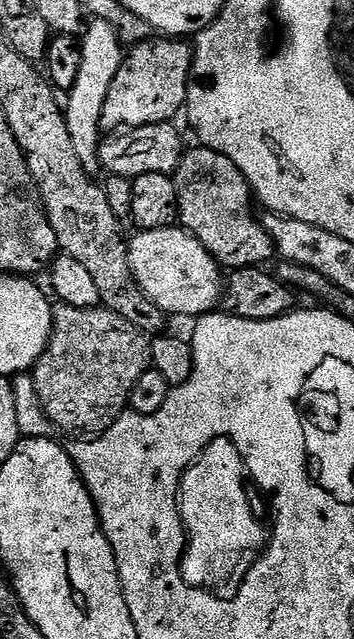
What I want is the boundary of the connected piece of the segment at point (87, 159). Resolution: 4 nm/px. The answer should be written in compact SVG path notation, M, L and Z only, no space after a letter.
M94 19L85 28L80 42L82 45L80 77L76 77L76 85L68 93L67 99L70 100L65 100L64 114L68 133L72 133L72 146L76 149L76 157L80 157L87 173L97 176L100 171L98 131L103 130L102 114L104 113L104 103L108 97L108 89L112 89L112 81L116 81L116 73L122 68L124 44L118 38L116 29L111 23L106 23L102 19Z

